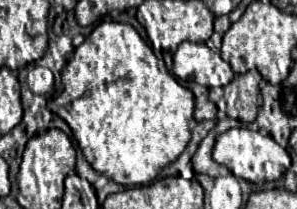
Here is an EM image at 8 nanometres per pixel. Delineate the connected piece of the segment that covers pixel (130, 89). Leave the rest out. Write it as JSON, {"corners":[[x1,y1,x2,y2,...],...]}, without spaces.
{"corners":[[103,21,85,41,75,47,71,61,61,73,63,89,55,93,47,107,57,113,73,131,85,159,91,167,121,185,147,185,171,161,175,161,191,139,189,121,193,119,195,97,189,89,179,85,167,71,163,59,153,55,151,47,127,23]]}

